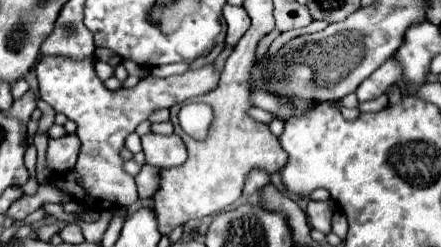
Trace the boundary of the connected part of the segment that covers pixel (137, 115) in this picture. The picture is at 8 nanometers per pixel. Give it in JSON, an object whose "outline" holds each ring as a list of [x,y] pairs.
{"outline":[[[95,54],[82,60],[64,56],[41,56],[35,66],[39,80],[39,96],[55,108],[55,112],[65,114],[77,124],[77,136],[81,140],[79,160],[73,170],[53,176],[51,182],[63,194],[75,198],[85,206],[111,206],[99,210],[113,210],[121,206],[131,206],[139,200],[133,176],[123,172],[123,160],[119,156],[125,138],[135,132],[135,128],[147,120],[159,108],[171,108],[189,98],[203,96],[217,88],[219,72],[213,66],[203,66],[199,70],[187,70],[181,76],[171,78],[143,78],[135,88],[121,88],[111,92],[95,74]]]}

